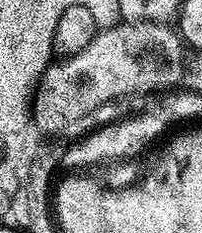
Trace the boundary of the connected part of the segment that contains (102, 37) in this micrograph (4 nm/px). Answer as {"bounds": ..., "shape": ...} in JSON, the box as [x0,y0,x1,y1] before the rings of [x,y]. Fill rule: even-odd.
{"bounds":[32,19,179,131],"shape":[[[131,19],[103,26],[88,45],[62,57],[59,63],[51,62],[42,71],[36,83],[40,95],[32,95],[32,119],[47,131],[67,130],[76,125],[79,118],[86,115],[86,111],[99,108],[116,98],[146,95],[149,91],[169,92],[174,89],[174,71],[170,71],[170,63],[174,67],[174,39],[178,35],[179,32],[173,26],[152,19]]]}

